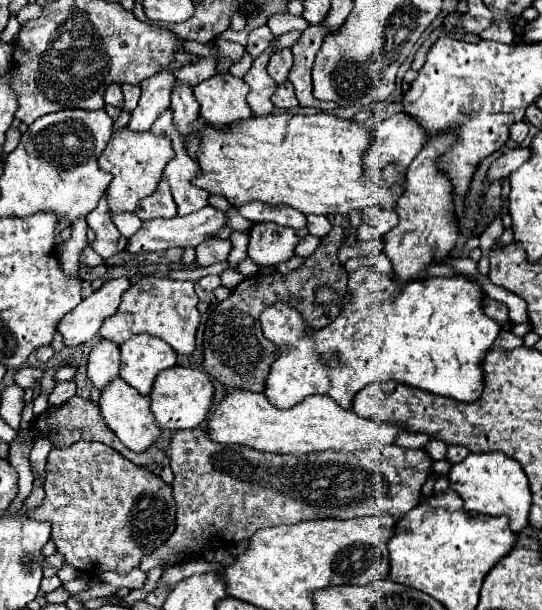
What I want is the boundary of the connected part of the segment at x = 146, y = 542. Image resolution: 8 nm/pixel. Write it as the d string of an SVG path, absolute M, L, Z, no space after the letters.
M75 442L67 448L53 448L47 456L47 478L45 478L45 500L39 508L31 510L29 516L35 516L39 520L49 520L51 522L51 538L57 544L57 552L61 552L65 556L65 562L75 566L77 570L95 576L95 574L103 574L103 572L119 572L119 574L127 574L133 568L139 566L141 558L153 550L157 550L161 544L165 544L165 540L173 534L175 530L175 502L171 496L171 486L165 484L159 476L155 476L153 472L149 472L143 466L135 466L133 462L129 462L127 458L123 458L119 452L115 452L111 446L105 446L101 442Z

